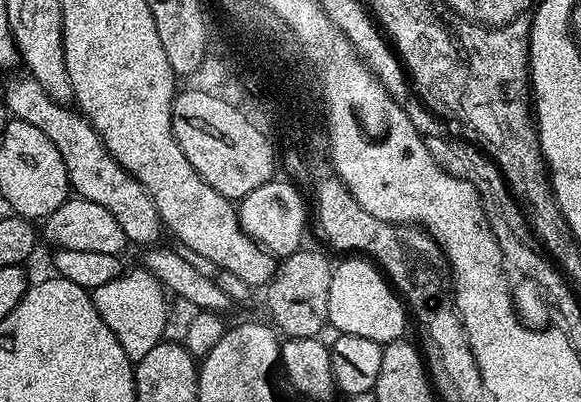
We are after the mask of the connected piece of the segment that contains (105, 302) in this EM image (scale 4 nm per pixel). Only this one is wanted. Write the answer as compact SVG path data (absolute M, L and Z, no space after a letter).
M139 268L129 274L123 272L117 278L93 287L92 297L100 316L116 332L116 340L124 348L131 362L136 363L156 348L156 344L167 337L166 321L170 318L170 306L166 303L168 291L162 281L154 273L145 268Z

